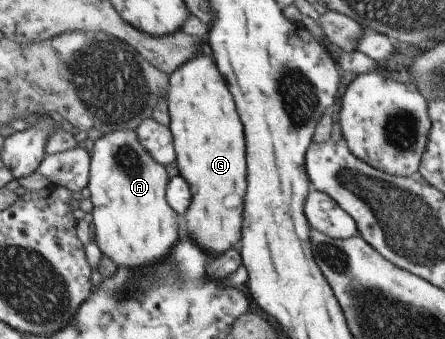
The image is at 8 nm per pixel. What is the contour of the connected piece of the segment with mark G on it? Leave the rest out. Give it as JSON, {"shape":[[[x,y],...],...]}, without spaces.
{"shape":[[[201,53],[179,67],[170,77],[167,99],[178,170],[193,193],[191,208],[185,215],[186,235],[193,235],[192,238],[213,255],[221,255],[241,241],[247,159],[243,121],[233,93],[213,59]]]}

